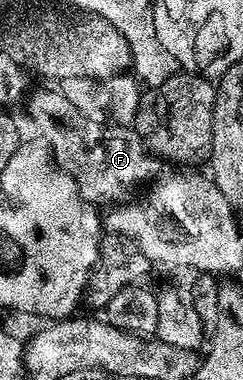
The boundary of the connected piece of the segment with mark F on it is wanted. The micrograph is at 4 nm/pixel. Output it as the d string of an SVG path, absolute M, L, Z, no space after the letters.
M58 89L41 90L33 95L27 110L37 130L36 135L50 147L59 168L74 178L78 192L87 203L98 204L105 200L118 203L128 197L131 188L160 175L159 158L148 152L134 129L93 122L78 113Z

